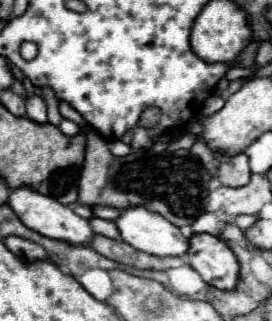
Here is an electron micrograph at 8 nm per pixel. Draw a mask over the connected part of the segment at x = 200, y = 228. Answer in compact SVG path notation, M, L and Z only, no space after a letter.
M207 212L203 216L199 216L189 228L193 228L191 234L213 234L213 236L221 236L221 230L225 228L225 222L213 214L213 212Z

